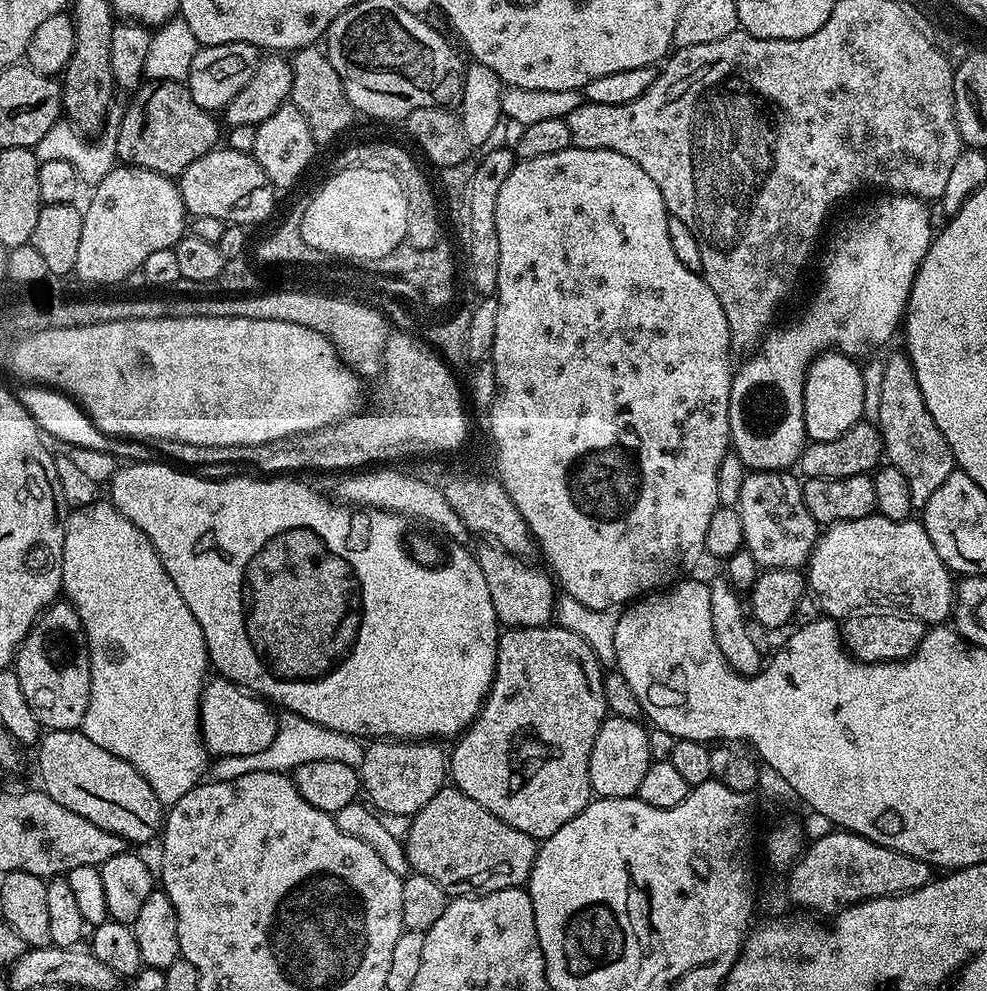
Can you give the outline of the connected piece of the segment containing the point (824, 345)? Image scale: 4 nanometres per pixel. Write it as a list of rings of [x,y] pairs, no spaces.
[[[892,194],[887,197],[881,204],[876,204],[869,210],[865,216],[860,216],[848,229],[845,230],[844,236],[840,236],[836,240],[836,245],[832,248],[832,253],[828,256],[828,265],[824,268],[824,285],[820,288],[820,293],[816,296],[816,301],[805,310],[800,316],[797,324],[788,324],[785,328],[779,326],[773,327],[771,331],[765,335],[762,343],[747,357],[748,360],[744,365],[737,367],[732,374],[732,385],[730,386],[730,410],[728,417],[730,418],[730,437],[731,447],[742,458],[745,469],[755,470],[757,472],[779,472],[788,470],[799,461],[805,444],[809,443],[808,435],[804,429],[804,379],[808,373],[808,368],[812,365],[812,361],[822,352],[835,350],[843,352],[844,355],[853,358],[864,358],[869,354],[875,353],[875,348],[880,348],[892,335],[897,335],[898,329],[901,327],[904,311],[908,308],[908,299],[910,298],[910,290],[914,286],[914,278],[918,274],[920,264],[926,258],[928,247],[931,246],[934,239],[934,227],[928,221],[929,205],[925,201],[919,200],[913,196],[901,196]]]

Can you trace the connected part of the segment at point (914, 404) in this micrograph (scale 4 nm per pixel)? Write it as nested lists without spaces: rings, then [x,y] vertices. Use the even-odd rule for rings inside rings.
[[[907,355],[887,357],[884,360],[885,373],[883,375],[882,399],[879,401],[878,418],[875,423],[880,429],[880,437],[884,440],[884,456],[887,463],[893,464],[898,470],[902,470],[906,478],[906,486],[910,486],[910,498],[913,509],[923,509],[926,502],[930,502],[930,494],[950,478],[950,474],[956,468],[956,459],[946,442],[942,438],[942,432],[938,426],[934,426],[934,420],[930,418],[930,410],[926,410],[926,402],[922,398],[922,390],[918,386],[918,378],[912,369],[912,361]]]

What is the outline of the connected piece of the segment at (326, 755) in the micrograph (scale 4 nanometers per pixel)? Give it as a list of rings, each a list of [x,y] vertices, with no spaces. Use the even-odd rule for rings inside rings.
[[[281,711],[276,722],[274,742],[266,746],[266,750],[258,750],[258,754],[242,754],[241,756],[220,756],[210,764],[212,780],[232,780],[242,774],[255,772],[291,773],[306,762],[346,762],[346,766],[359,769],[365,745],[357,737],[347,736],[341,732],[330,730],[326,726],[318,726],[318,722],[310,722],[293,712]]]

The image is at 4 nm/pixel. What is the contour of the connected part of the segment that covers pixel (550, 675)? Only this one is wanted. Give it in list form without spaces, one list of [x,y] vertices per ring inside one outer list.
[[[559,626],[546,628],[510,628],[499,633],[496,642],[496,673],[492,675],[492,689],[488,691],[488,697],[480,707],[480,713],[476,715],[469,728],[461,732],[456,744],[450,748],[450,780],[462,794],[474,798],[482,810],[490,810],[494,818],[506,822],[506,826],[514,826],[514,830],[522,830],[522,834],[530,834],[537,842],[543,842],[550,834],[562,830],[570,818],[574,818],[587,804],[591,804],[594,793],[590,786],[590,750],[594,746],[594,738],[598,738],[598,730],[602,722],[609,715],[606,706],[606,694],[604,693],[604,677],[600,660],[578,638],[578,634],[570,634],[570,630]]]

